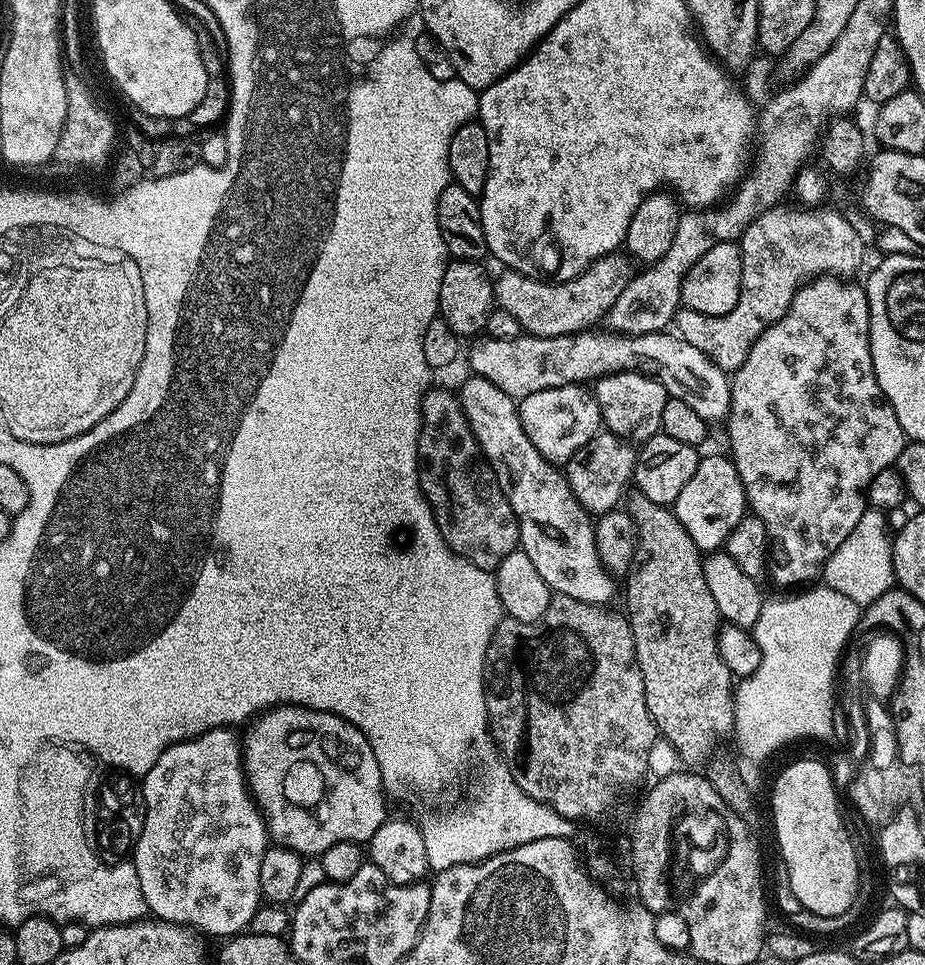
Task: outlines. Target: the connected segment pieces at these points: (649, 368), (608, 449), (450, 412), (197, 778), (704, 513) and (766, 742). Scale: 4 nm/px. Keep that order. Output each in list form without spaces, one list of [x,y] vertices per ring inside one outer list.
[[[605,330],[571,332],[569,336],[530,336],[521,334],[509,340],[480,338],[468,356],[471,371],[486,378],[519,402],[538,390],[550,390],[567,384],[595,382],[612,372],[642,372],[653,376],[668,391],[669,397],[689,404],[702,419],[723,421],[728,414],[732,385],[724,372],[702,350],[690,346],[678,334],[665,330],[640,335]]]
[[[601,430],[596,433],[582,450],[578,450],[569,458],[566,465],[568,485],[578,498],[578,502],[593,517],[599,518],[605,512],[613,511],[616,504],[625,499],[624,487],[629,487],[636,471],[636,452],[629,441],[623,440],[621,436],[615,436],[612,432]]]
[[[433,386],[424,395],[420,407],[418,454],[421,461],[426,462],[422,468],[428,487],[426,495],[444,541],[462,558],[474,562],[474,566],[487,572],[496,570],[507,555],[520,548],[518,518],[498,482],[492,463],[484,457],[484,451],[470,430],[468,419],[460,405],[460,397],[455,391],[447,392],[444,388]]]
[[[215,728],[200,736],[195,736],[193,740],[183,740],[180,744],[171,744],[158,758],[158,762],[154,762],[151,770],[142,777],[142,784],[144,784],[144,796],[142,795],[144,825],[142,826],[142,834],[130,856],[131,863],[135,864],[138,870],[138,882],[142,882],[142,898],[146,898],[148,912],[155,919],[169,920],[171,924],[183,924],[192,927],[209,937],[212,935],[231,938],[247,929],[250,918],[262,903],[259,871],[262,856],[270,847],[270,837],[267,828],[264,827],[264,817],[261,816],[259,808],[256,807],[256,802],[252,799],[244,779],[242,744],[238,736],[235,736],[232,732],[235,731],[228,728]]]
[[[701,455],[698,470],[694,470],[694,475],[690,477],[690,482],[686,482],[682,494],[678,494],[674,511],[678,522],[686,526],[686,534],[694,538],[701,550],[711,553],[723,549],[730,530],[734,530],[734,526],[746,515],[744,487],[731,459],[727,455]]]
[[[827,586],[809,587],[807,590],[797,591],[795,594],[788,594],[785,600],[765,599],[761,606],[761,614],[754,627],[754,635],[756,637],[756,645],[760,651],[760,661],[758,668],[752,676],[743,677],[735,685],[735,725],[734,735],[736,734],[736,744],[740,747],[740,752],[748,760],[764,760],[771,752],[779,750],[783,744],[788,744],[791,740],[800,740],[803,736],[813,736],[816,740],[824,740],[832,732],[832,720],[834,721],[834,692],[832,696],[832,675],[837,675],[838,665],[842,660],[842,653],[845,651],[846,645],[851,641],[854,633],[857,631],[860,623],[861,605],[850,602],[850,598],[846,598],[846,594],[838,594],[838,590]]]

